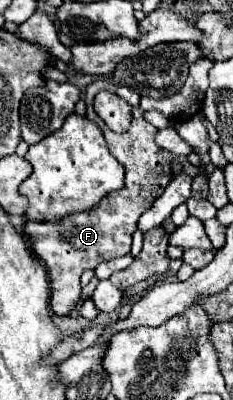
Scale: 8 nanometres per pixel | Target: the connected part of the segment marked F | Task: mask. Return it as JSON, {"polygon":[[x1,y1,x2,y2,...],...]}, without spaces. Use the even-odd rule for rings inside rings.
{"polygon":[[99,78,87,86,85,104,87,104,87,118,95,120,101,126,111,154,125,168,125,186,123,186,123,190,107,194,95,208,91,208,87,212,77,212,67,218,57,218,55,222,37,222,37,220,23,218,25,242,31,248,31,252,47,268,47,276,51,282,51,310,57,316,67,316,69,310,79,300,79,296,81,296,79,278,85,270,97,268,97,264,101,264,105,260,113,260,113,258,119,258,119,256,125,256,131,252,131,238,137,228,139,216,151,208,153,200,163,194,165,186,175,176,171,170,171,164,179,162,183,166,183,172,189,174,191,178,195,178,199,174,199,170,195,170,195,166,189,164,187,156,175,156,155,144,155,136,159,130,143,118,143,110,139,108,139,94,135,94,135,90,131,90,131,86,123,86,123,82,111,82,111,78],[99,90,111,90,133,106,133,122,129,126,129,132,115,134,95,114,93,96]]}

